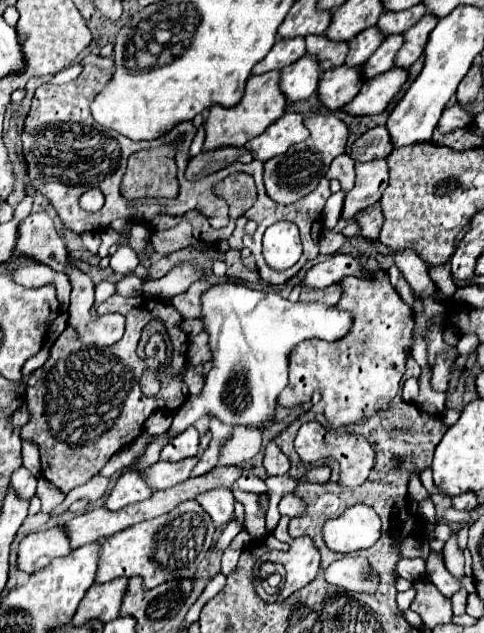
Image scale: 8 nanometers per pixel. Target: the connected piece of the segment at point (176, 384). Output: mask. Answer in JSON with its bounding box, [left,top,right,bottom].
[21,294,189,494]

